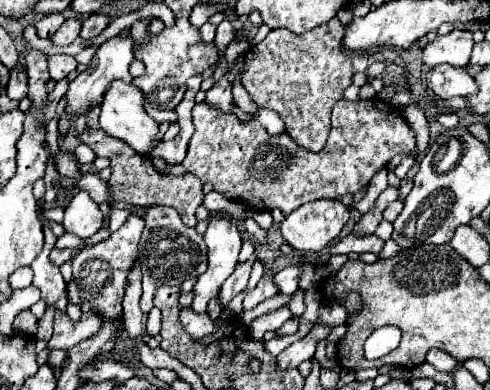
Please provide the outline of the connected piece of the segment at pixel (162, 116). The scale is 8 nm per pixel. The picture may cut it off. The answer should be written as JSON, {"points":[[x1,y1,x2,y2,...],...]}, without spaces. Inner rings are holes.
{"points":[[146,101,143,104,145,111,158,123,167,121,167,122,176,122,178,115,175,110,163,110,159,111,149,105]]}

